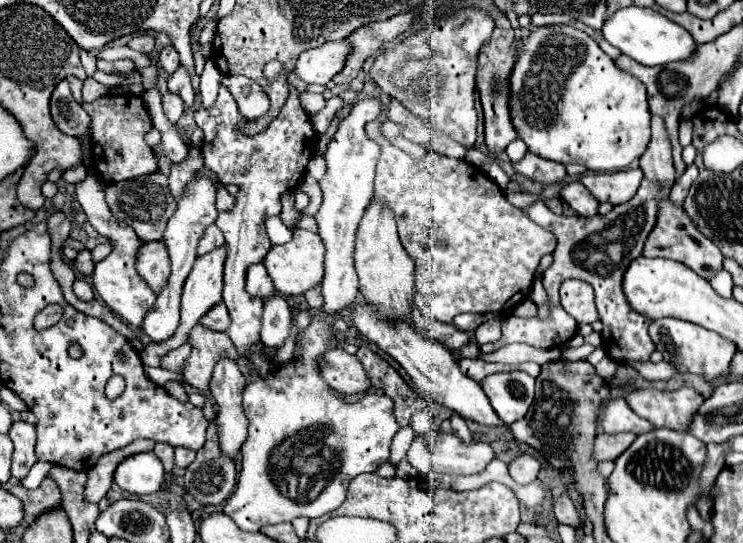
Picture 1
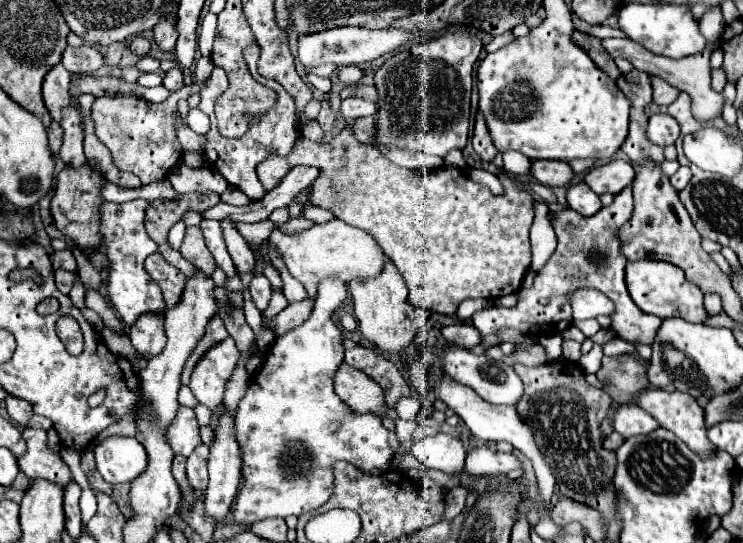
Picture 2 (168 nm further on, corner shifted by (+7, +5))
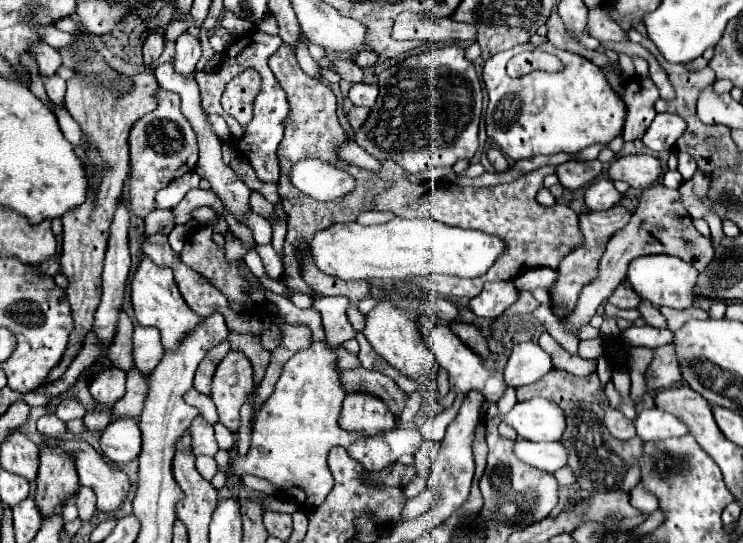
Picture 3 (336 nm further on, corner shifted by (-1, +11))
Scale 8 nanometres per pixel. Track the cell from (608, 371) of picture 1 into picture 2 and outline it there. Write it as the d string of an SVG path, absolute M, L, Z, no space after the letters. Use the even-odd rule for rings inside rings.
M604 357L602 367L598 369L598 379L606 381L606 391L612 397L620 395L620 405L628 403L634 393L650 387L646 375L646 365L632 357Z

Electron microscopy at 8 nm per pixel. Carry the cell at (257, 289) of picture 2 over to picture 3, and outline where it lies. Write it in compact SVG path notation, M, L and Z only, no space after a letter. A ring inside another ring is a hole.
M272 243L270 245L256 245L254 249L258 251L258 255L260 255L260 259L262 259L264 267L266 267L266 273L272 279L280 279L280 275L282 275L282 261L280 261L278 253L274 251Z

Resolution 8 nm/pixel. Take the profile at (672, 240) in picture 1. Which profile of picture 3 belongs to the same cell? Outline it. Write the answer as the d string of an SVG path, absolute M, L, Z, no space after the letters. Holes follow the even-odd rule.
M656 183L656 185L648 187L642 193L640 205L638 205L636 213L630 217L628 225L624 229L620 229L606 243L604 255L602 255L600 265L598 265L598 277L594 281L590 281L582 289L572 315L568 315L564 319L564 325L566 325L568 333L574 335L574 337L578 337L580 327L584 327L586 323L590 323L590 319L594 317L594 313L600 307L600 303L606 297L610 297L614 293L614 289L626 279L626 269L628 269L628 265L630 265L632 259L642 257L642 255L654 255L654 253L676 255L682 261L686 261L692 267L696 267L698 271L704 271L704 267L708 265L708 261L712 261L712 257L714 257L714 249L712 249L710 239L706 239L692 225L692 219L688 217L688 213L684 213L684 207L680 205L680 193L678 193L678 189L666 189L662 183Z

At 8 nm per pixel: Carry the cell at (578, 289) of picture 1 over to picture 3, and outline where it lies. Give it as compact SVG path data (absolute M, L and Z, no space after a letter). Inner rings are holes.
M620 283L620 289L616 289L616 293L610 295L610 303L620 307L620 309L632 309L632 307L638 307L640 305L640 297L632 291L630 285L626 283Z

